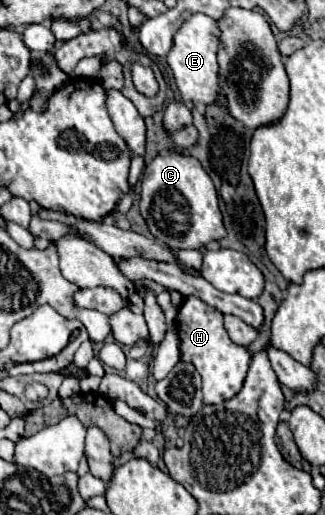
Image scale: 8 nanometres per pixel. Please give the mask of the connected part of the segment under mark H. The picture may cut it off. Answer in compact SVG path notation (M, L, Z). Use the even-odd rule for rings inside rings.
M185 297L179 307L175 325L179 333L181 361L191 363L203 379L203 401L209 405L235 397L235 393L239 393L239 389L243 387L243 377L247 375L251 351L249 347L237 345L229 339L223 327L223 313L201 301L199 297Z

